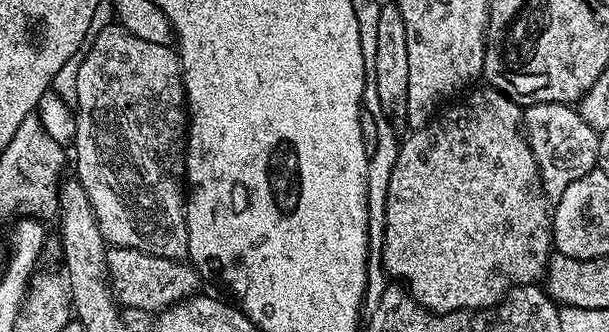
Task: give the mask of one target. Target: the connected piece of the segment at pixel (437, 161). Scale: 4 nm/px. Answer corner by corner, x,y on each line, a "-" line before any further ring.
473,90
468,93
473,95
465,94
459,101
441,110
425,127
412,131
409,139
405,138
401,142
398,161
394,161
394,173
390,175
390,189
386,195
386,217
384,218
384,271
396,278
393,280
403,284
408,294
417,303
422,304
428,311
435,311
438,315
445,315
451,311
482,311
495,307
508,292
516,287
539,284
545,278
548,261
554,254
552,211
549,200
545,198
538,186
540,171
536,168
534,153
528,144
521,104
500,91
483,90

